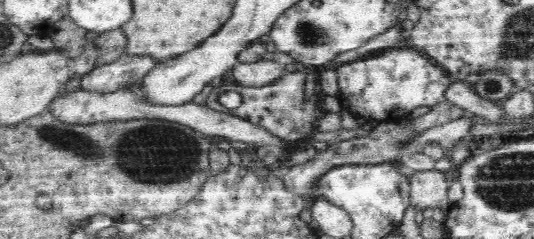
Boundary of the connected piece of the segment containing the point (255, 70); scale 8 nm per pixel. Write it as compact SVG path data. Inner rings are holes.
M271 59L256 61L253 63L237 63L232 68L232 75L239 84L248 86L263 86L279 80L286 74L281 64Z

